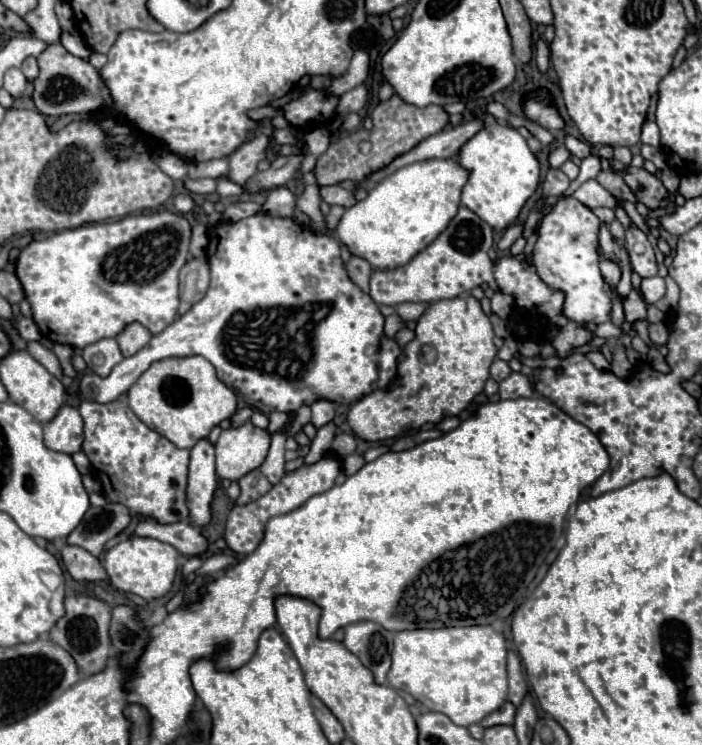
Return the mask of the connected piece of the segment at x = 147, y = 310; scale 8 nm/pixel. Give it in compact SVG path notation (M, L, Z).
M170 211L126 215L110 223L92 223L32 241L16 259L16 275L32 305L40 333L62 345L84 349L100 339L116 337L130 323L144 325L152 335L162 333L178 315L178 273L188 259L192 229L186 217Z

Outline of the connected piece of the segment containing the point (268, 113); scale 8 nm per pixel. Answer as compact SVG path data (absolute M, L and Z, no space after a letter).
M258 107L258 109L252 109L250 113L248 113L248 117L252 119L252 121L262 121L262 119L272 119L274 115L278 115L278 113L282 113L282 109L274 109L274 107Z

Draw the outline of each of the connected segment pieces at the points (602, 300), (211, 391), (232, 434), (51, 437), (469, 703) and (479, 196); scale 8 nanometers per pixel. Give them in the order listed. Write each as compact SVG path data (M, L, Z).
M574 197L556 203L554 211L544 217L534 247L534 265L542 281L566 293L564 315L578 323L604 323L612 304L596 261L588 261L588 245L598 245L598 217Z
M172 357L152 363L150 369L142 373L142 377L128 389L128 405L144 425L158 431L176 447L192 449L198 441L206 439L214 427L236 413L236 393L216 377L214 367L204 357Z
M246 423L238 429L222 431L216 443L216 475L220 479L238 481L246 473L258 469L268 455L270 435L264 429Z
M64 405L58 415L44 423L44 445L52 451L74 455L82 449L84 425L78 409Z
M490 625L414 629L394 635L388 685L410 693L430 711L444 713L456 725L480 723L506 703L506 639Z
M476 113L486 121L486 129L474 135L460 149L460 165L470 173L462 189L462 205L478 213L494 231L506 231L520 215L526 201L540 185L540 163L526 145L526 139L508 125L498 125L490 113Z

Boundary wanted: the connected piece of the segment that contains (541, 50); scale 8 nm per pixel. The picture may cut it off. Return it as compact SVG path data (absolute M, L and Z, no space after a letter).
M538 41L536 43L536 63L538 63L538 69L542 73L548 71L548 63L550 63L550 49L548 49L548 43L546 41Z

